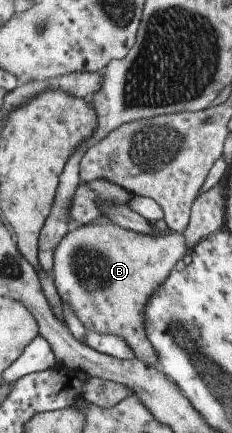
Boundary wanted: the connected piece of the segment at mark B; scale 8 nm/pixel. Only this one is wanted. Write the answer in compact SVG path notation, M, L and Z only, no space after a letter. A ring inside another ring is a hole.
M84 224L73 231L67 231L66 235L60 240L60 243L56 246L53 253L53 269L50 273L53 275L54 285L56 286L59 298L62 302L65 302L74 312L74 315L85 325L88 332L98 332L99 334L114 334L120 339L125 340L125 342L131 347L136 358L148 365L154 366L157 369L158 354L148 339L145 330L145 307L149 302L149 299L154 295L154 292L164 283L164 280L170 275L170 272L174 270L174 265L177 261L180 261L187 251L192 251L192 248L188 248L186 245L185 236L179 234L178 232L168 231L166 233L155 233L141 234L132 230L124 229L116 224L106 224L106 225L94 225L94 224Z

